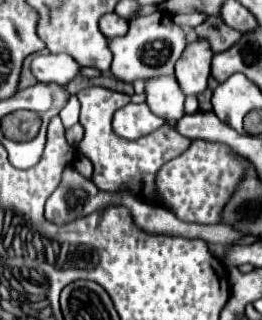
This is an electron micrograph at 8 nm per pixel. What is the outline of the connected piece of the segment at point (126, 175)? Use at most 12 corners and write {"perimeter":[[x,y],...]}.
{"perimeter":[[84,88],[78,150],[94,164],[100,190],[132,190],[160,206],[154,178],[190,138],[164,124],[138,140],[112,130],[131,101]]}

